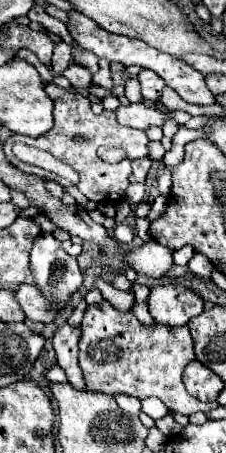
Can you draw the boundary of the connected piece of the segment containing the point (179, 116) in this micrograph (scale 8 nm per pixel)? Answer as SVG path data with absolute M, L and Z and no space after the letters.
M132 103L132 105L126 105L126 107L120 107L116 111L116 119L122 121L124 125L128 127L134 127L134 129L142 129L146 131L148 127L156 125L156 127L162 127L164 121L176 121L180 125L184 125L192 115L186 113L186 111L168 111L168 113L160 113L156 109L150 109L142 103Z

